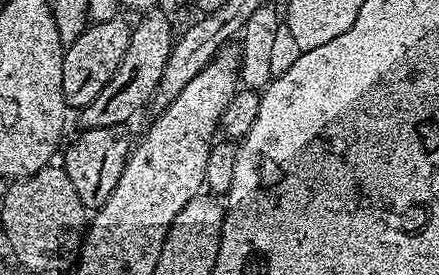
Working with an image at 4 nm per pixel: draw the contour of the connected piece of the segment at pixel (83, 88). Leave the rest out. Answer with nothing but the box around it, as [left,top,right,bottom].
[63,19,130,111]

